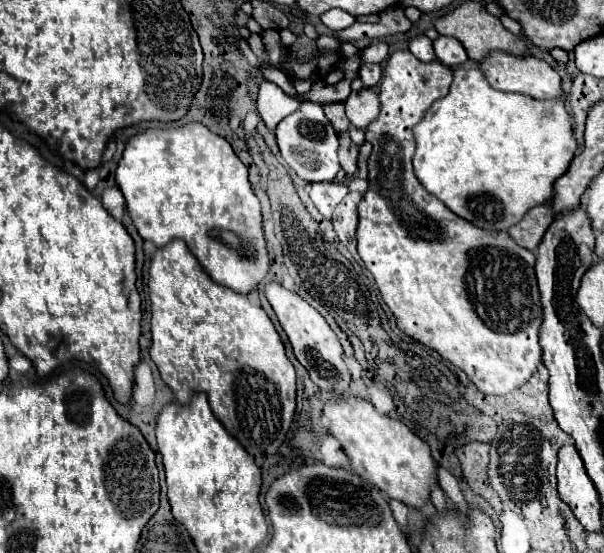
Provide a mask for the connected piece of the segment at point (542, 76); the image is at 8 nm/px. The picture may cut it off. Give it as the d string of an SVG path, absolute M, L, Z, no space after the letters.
M493 52L493 54L489 54L487 60L483 60L479 64L479 68L485 72L491 86L499 88L503 92L517 92L517 94L531 96L535 100L553 100L553 98L565 100L565 92L561 88L561 76L547 62L537 60L533 56L517 58L517 56L509 56L503 52Z

